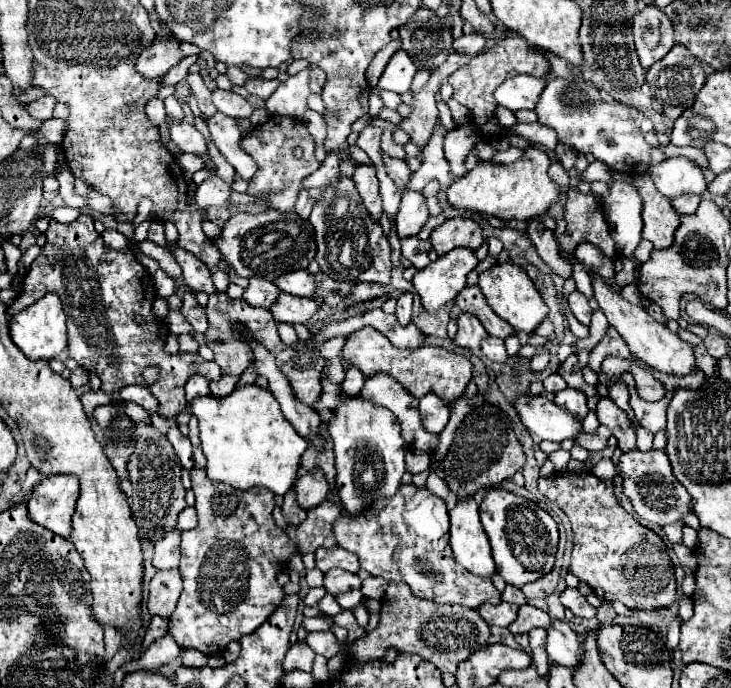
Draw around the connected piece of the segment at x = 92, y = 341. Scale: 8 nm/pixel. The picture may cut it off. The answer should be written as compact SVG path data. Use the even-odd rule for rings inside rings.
M82 213L74 223L50 223L42 253L32 261L22 281L22 309L38 301L48 291L68 299L68 351L70 357L86 371L94 369L102 379L102 391L112 393L126 385L148 387L158 401L158 415L172 419L186 409L184 385L190 375L204 375L210 381L220 379L220 367L202 359L198 353L164 353L168 327L152 317L152 301L156 299L150 273L140 265L132 251L114 251L102 243L90 215ZM144 315L146 323L136 325L134 317ZM156 365L160 379L146 385L142 369Z

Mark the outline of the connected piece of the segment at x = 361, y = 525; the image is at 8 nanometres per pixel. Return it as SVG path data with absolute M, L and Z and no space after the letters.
M400 485L392 499L380 499L368 513L358 517L342 515L334 525L336 541L342 549L352 551L360 559L360 567L374 577L386 581L408 583L412 593L434 603L458 603L476 609L482 603L498 605L500 591L488 577L474 577L458 565L448 545L448 509L442 499L426 487Z

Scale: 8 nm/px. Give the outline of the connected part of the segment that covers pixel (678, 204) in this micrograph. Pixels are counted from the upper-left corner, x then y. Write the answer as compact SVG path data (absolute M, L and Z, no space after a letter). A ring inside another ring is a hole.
M692 193L692 195L676 197L676 199L672 201L676 213L680 213L680 215L690 215L690 213L694 213L694 211L698 209L698 203L700 203L700 197L694 195L694 193Z

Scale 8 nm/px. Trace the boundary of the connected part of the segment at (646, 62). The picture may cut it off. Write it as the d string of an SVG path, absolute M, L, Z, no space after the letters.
M646 5L632 19L634 45L644 69L662 59L674 47L674 29L664 11Z

